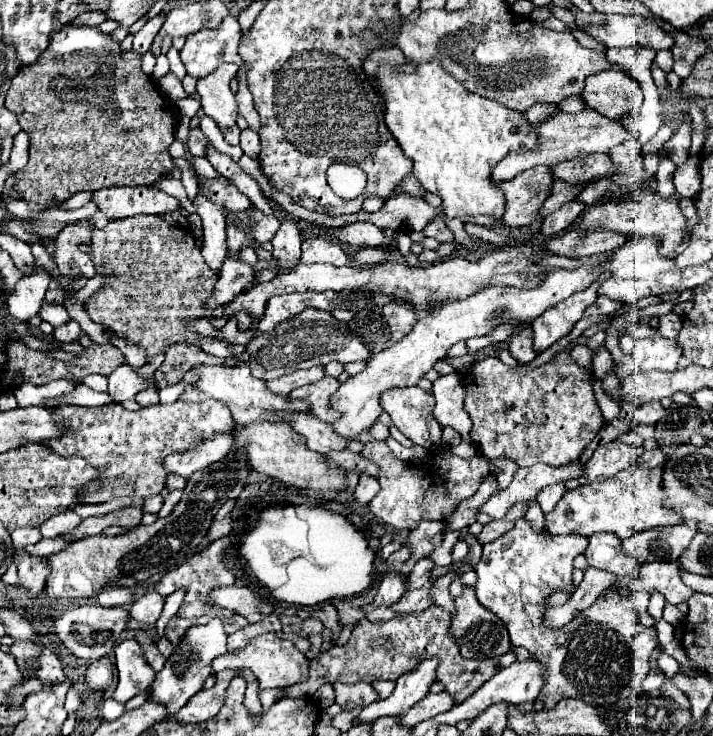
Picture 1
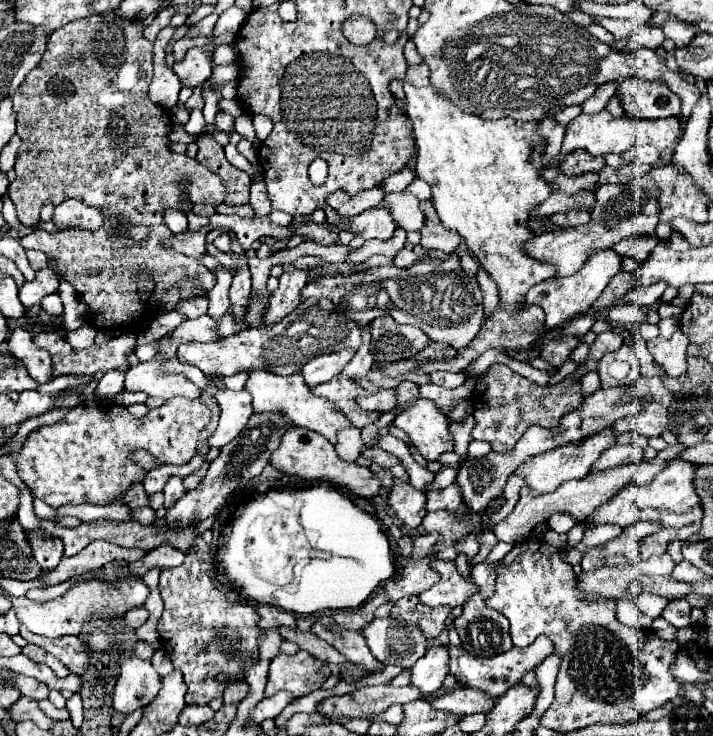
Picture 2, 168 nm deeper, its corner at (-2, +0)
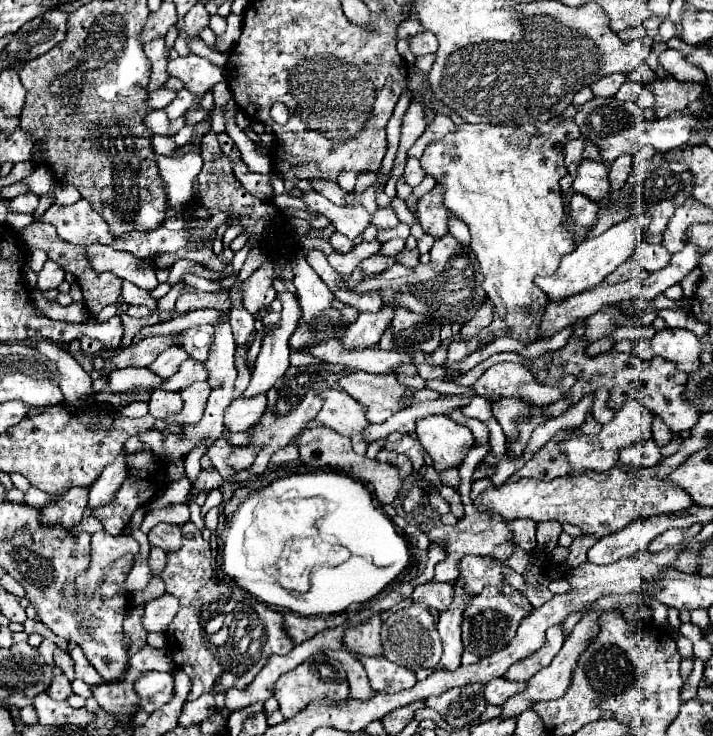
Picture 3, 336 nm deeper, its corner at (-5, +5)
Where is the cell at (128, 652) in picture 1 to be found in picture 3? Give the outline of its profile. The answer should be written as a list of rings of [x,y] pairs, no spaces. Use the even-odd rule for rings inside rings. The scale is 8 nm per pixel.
[[[169,672],[141,674],[135,684],[135,690],[141,698],[141,710],[151,714],[159,710],[163,704],[167,704],[169,698],[173,698],[173,676]]]

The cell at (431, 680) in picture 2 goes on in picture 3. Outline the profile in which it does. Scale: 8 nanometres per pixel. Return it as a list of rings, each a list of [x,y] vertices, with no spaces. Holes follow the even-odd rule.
[[[459,580],[453,586],[455,586],[453,604],[445,612],[441,612],[439,624],[437,624],[437,630],[443,640],[443,658],[439,662],[439,668],[445,668],[445,670],[455,670],[461,664],[461,652],[463,652],[461,620],[463,620],[465,608],[471,602],[469,592],[465,592],[465,588],[461,588]]]

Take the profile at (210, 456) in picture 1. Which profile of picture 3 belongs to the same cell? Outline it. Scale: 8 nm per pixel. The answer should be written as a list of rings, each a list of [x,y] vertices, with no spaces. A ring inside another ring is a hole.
[[[259,394],[253,398],[237,398],[229,404],[227,412],[225,412],[225,426],[231,432],[241,432],[251,428],[253,424],[257,424],[257,420],[261,420],[261,416],[265,414],[267,408],[267,396]]]

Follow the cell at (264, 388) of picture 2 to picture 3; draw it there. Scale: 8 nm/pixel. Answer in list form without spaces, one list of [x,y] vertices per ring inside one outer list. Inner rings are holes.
[[[321,390],[321,398],[325,404],[315,420],[343,436],[349,436],[355,452],[364,455],[369,446],[369,442],[363,438],[363,432],[369,426],[365,408],[361,408],[357,400],[341,390]]]

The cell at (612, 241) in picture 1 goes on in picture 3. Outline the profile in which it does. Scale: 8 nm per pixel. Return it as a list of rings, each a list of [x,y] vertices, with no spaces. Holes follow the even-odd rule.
[[[641,240],[637,250],[633,252],[633,260],[647,272],[661,270],[669,264],[671,254],[661,244],[651,244],[647,240]]]

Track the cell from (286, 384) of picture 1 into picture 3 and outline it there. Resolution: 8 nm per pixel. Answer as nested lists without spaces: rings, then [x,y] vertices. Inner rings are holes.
[[[383,304],[379,312],[361,312],[357,322],[347,326],[347,336],[341,340],[345,348],[371,348],[375,346],[383,332],[385,326],[389,326],[389,320],[393,320],[395,304]]]

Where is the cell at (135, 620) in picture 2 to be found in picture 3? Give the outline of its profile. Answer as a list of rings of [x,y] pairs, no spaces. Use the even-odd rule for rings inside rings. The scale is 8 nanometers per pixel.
[[[163,594],[161,598],[151,600],[145,606],[143,614],[143,626],[147,632],[165,632],[165,628],[171,624],[173,616],[177,614],[179,600],[171,594]]]

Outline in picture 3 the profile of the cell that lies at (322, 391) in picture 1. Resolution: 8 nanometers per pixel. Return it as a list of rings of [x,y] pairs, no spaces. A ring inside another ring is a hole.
[[[351,372],[347,376],[343,376],[339,380],[341,388],[355,398],[357,402],[361,402],[367,408],[367,420],[373,424],[383,424],[389,416],[393,416],[395,412],[399,412],[401,408],[405,408],[407,404],[401,402],[403,396],[411,396],[413,390],[405,384],[401,384],[397,380],[395,374],[369,374],[369,372]]]

